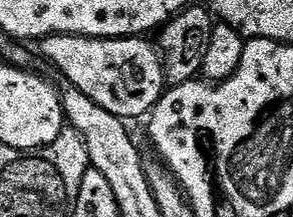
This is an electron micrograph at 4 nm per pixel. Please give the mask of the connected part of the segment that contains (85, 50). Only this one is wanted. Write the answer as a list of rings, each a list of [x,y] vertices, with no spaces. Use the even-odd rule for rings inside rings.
[[[47,36],[40,41],[41,52],[66,76],[72,87],[78,88],[91,102],[103,106],[111,114],[120,116],[126,122],[132,122],[136,116],[152,113],[153,107],[167,91],[165,65],[160,51],[148,44],[145,38],[114,38],[102,40],[99,36]]]

